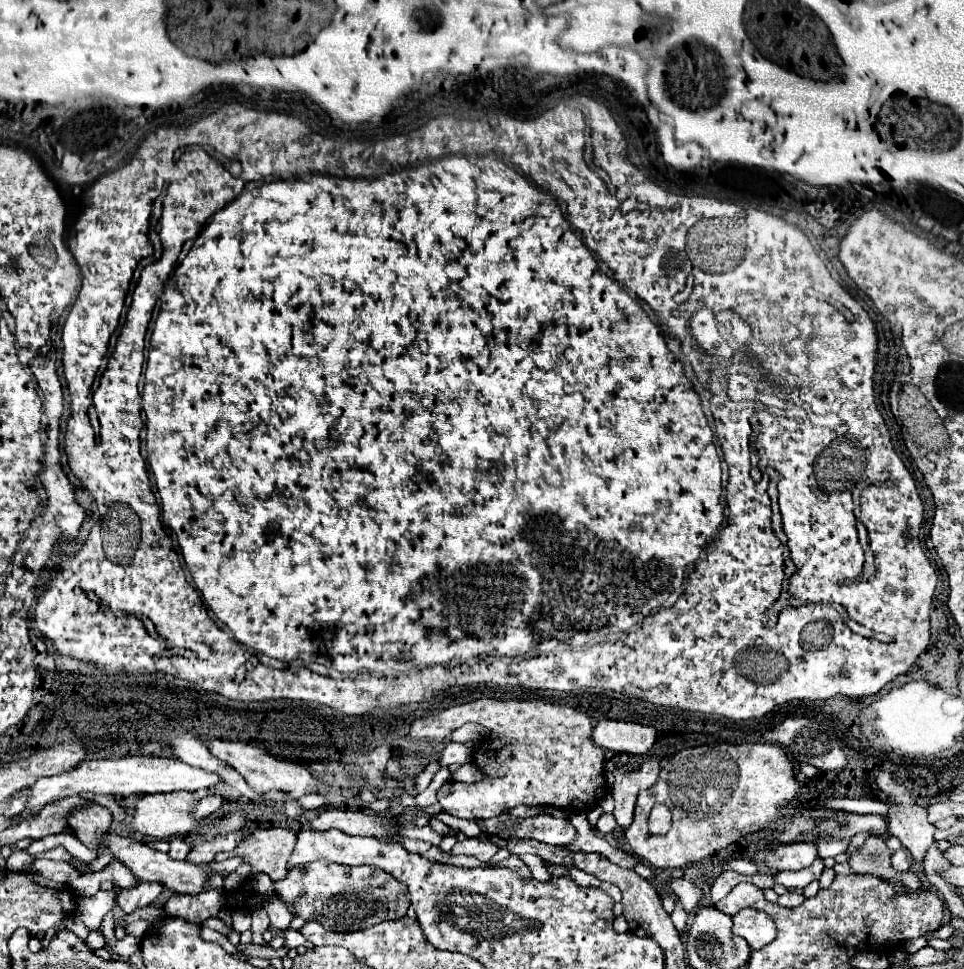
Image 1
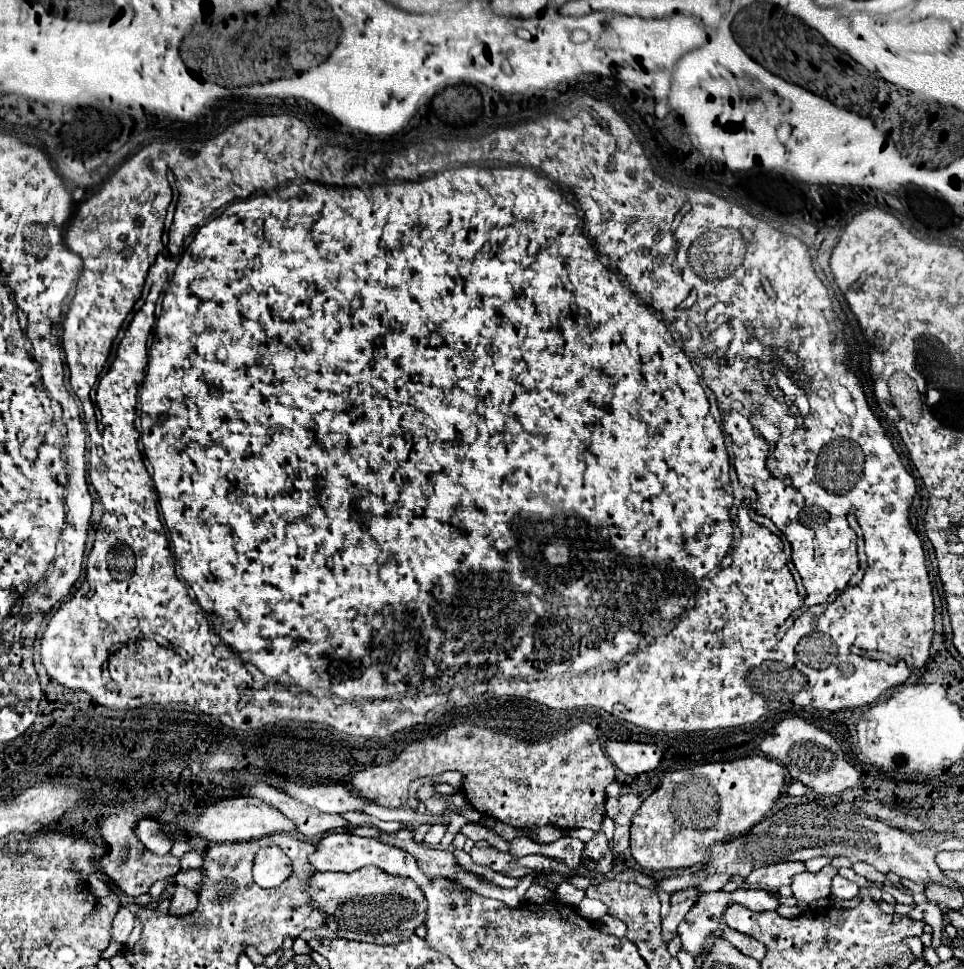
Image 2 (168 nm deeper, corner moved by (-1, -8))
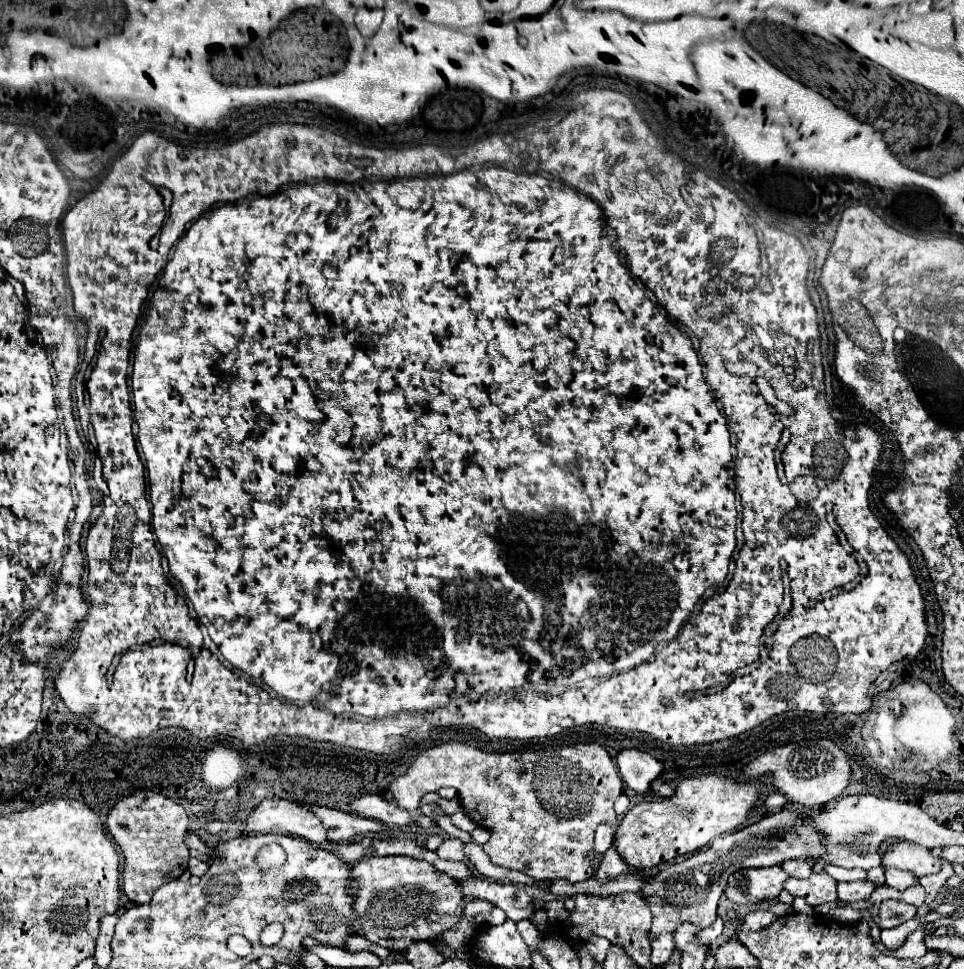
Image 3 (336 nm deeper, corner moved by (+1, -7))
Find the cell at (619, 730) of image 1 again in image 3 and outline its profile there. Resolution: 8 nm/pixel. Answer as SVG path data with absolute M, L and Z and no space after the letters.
M626 749L618 755L618 769L630 789L636 793L648 793L650 783L662 773L662 763L644 751Z

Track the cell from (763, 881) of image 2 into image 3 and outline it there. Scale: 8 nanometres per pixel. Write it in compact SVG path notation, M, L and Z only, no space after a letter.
M758 867L758 869L740 869L728 879L726 897L728 901L744 907L760 905L772 901L780 895L788 875L782 867Z

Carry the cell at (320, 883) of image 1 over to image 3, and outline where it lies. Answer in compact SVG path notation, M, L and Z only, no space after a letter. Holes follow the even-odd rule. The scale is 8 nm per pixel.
M406 855L368 857L352 867L352 875L360 885L360 893L354 903L358 913L356 927L374 943L386 939L388 949L406 951L414 941L434 941L464 917L462 885L428 861ZM438 899L440 919L436 913Z

